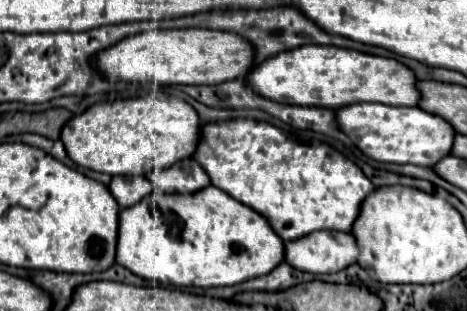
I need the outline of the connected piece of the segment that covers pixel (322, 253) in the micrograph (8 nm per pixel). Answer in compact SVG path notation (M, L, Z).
M322 230L296 240L296 244L284 244L284 260L298 270L312 274L340 272L354 264L358 250L354 236L348 232Z

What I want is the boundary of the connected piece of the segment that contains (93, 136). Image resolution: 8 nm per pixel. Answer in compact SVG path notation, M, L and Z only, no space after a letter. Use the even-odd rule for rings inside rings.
M148 94L140 98L98 102L90 106L64 124L60 140L66 148L66 154L78 166L106 172L110 176L146 176L156 166L172 166L196 152L200 140L200 118L196 110L180 98L160 100Z

